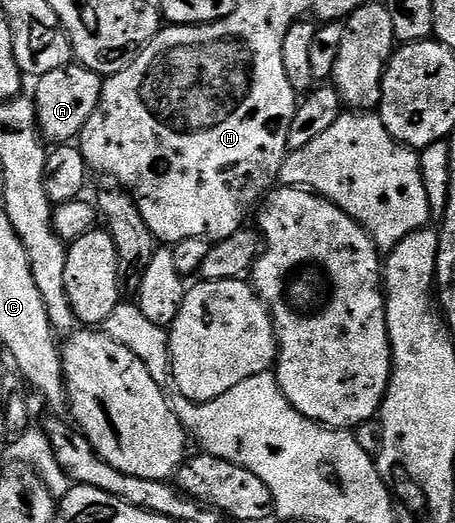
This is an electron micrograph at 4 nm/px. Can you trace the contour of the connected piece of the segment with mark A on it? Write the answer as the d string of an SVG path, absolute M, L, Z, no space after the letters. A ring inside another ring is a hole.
M71 64L65 66L64 68L56 68L56 72L48 72L43 76L43 78L37 79L36 85L38 86L32 91L32 97L34 100L34 112L36 117L38 117L38 132L42 135L43 139L50 144L70 144L75 141L81 135L84 124L88 124L88 116L92 116L92 112L96 112L96 104L100 104L100 92L102 91L102 84L104 78L103 75L98 74L94 70L89 70L87 66L81 64Z

